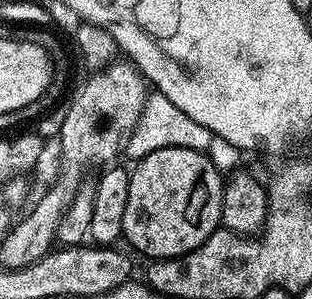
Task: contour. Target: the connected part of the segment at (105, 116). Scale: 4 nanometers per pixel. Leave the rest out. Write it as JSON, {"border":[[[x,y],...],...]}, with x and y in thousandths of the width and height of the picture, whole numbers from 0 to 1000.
{"border":[[[372,211],[321,244],[292,244],[282,271],[269,278],[266,301],[228,338],[215,381],[202,391],[202,421],[183,431],[183,452],[196,465],[205,495],[202,548],[218,569],[266,565],[276,552],[340,555],[369,525],[369,508],[385,508],[401,462],[433,428],[433,411],[458,368],[458,348],[471,338],[478,308],[465,281],[465,261],[429,217],[417,211]]]}

